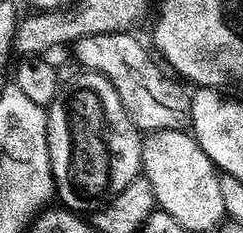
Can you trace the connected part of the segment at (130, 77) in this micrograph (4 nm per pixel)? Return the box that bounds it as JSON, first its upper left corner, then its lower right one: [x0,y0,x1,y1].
[72,32,191,131]

